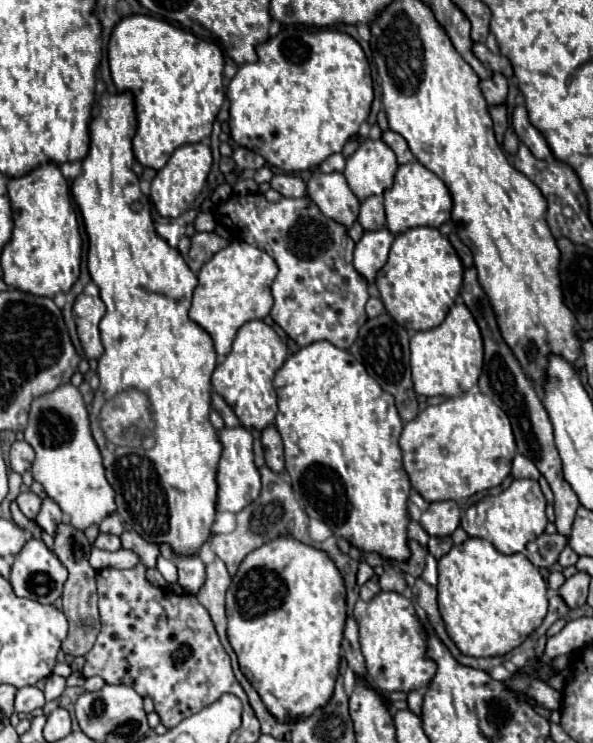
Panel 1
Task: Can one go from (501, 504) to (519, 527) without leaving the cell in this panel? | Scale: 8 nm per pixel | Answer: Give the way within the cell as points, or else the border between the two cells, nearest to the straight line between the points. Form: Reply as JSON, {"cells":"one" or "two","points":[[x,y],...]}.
{"cells":"one","points":[[515,514]]}

